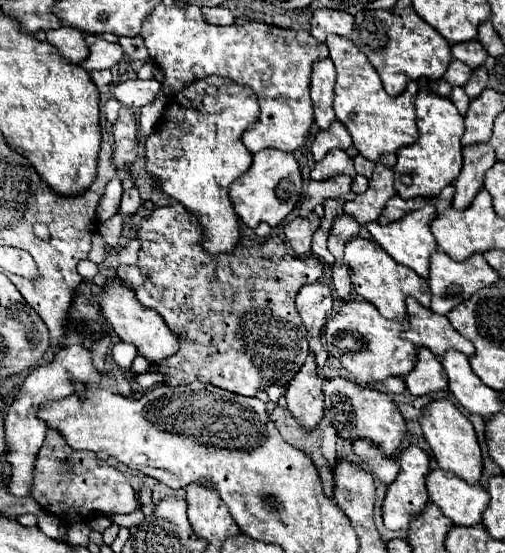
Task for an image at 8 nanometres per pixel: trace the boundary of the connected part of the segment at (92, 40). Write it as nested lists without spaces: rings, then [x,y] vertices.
[[[85,35],[85,41],[89,47],[89,57],[81,61],[81,67],[87,71],[111,69],[123,57],[123,49],[119,43],[109,43],[97,35]]]

